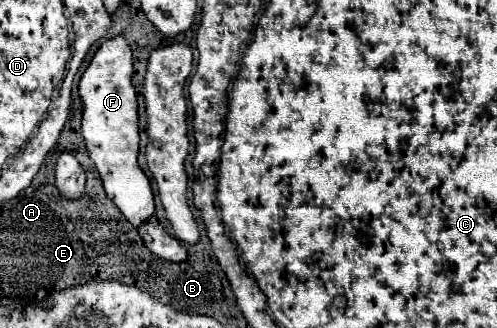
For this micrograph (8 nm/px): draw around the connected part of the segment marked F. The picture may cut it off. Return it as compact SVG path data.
M113 37L101 43L93 55L89 67L85 69L79 95L83 101L83 123L81 131L89 157L93 159L99 177L103 181L107 197L119 207L125 219L133 227L141 227L145 219L155 213L155 199L149 177L139 167L139 115L137 115L137 95L131 83L133 75L133 55L125 37Z

